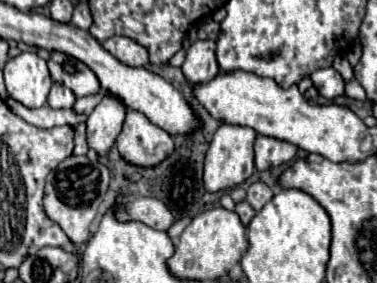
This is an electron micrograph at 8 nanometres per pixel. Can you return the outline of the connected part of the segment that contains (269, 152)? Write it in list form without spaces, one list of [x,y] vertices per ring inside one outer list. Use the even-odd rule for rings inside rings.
[[[258,134],[254,150],[256,150],[256,168],[258,170],[268,170],[268,168],[276,168],[280,164],[290,162],[298,148],[290,142]]]

